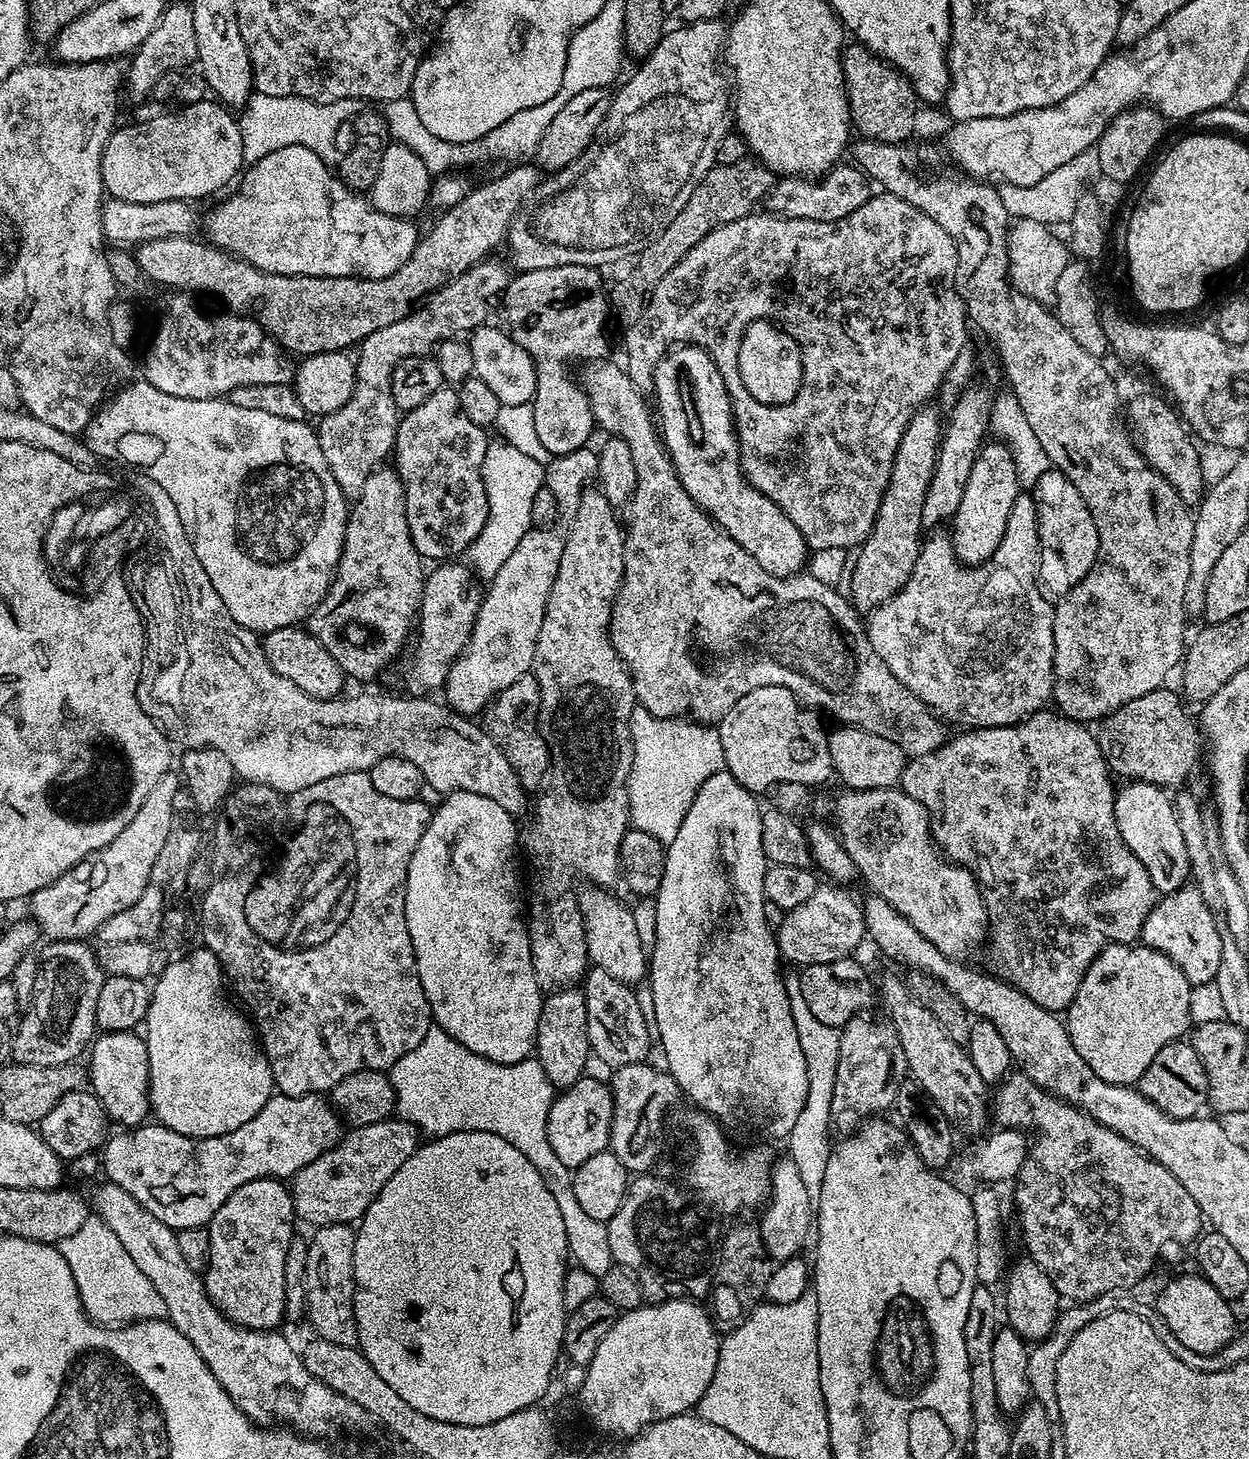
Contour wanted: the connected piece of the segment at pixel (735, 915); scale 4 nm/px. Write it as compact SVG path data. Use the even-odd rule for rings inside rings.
M726 770L716 772L694 794L694 802L690 802L690 810L686 810L686 818L682 818L682 826L678 834L666 846L664 853L664 873L662 882L655 894L656 901L656 941L650 949L650 987L654 998L655 1035L658 1037L658 1048L664 1051L663 1063L666 1071L674 1078L681 1093L696 1103L699 1111L706 1112L719 1120L721 1125L733 1124L736 1128L764 1128L764 1132L774 1139L783 1141L794 1130L794 1122L798 1122L798 1114L806 1106L808 1094L808 1071L806 1058L802 1054L802 1045L798 1042L798 1030L794 1026L794 1014L790 1010L788 997L789 985L784 984L780 977L780 946L773 929L766 926L764 913L764 879L770 867L764 857L762 846L762 818L764 812L757 797L742 782L735 780Z

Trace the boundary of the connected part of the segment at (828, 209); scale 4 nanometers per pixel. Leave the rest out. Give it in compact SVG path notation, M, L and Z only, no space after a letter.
M841 162L819 178L785 176L777 179L766 197L767 211L786 218L810 218L814 222L834 222L846 218L846 214L854 214L858 206L871 198L874 188L859 168L848 164Z

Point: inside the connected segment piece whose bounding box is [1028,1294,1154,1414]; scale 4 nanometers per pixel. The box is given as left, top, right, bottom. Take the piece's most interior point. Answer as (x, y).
(1043, 1358)

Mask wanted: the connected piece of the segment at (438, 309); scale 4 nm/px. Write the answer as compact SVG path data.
M485 258L470 270L463 272L458 278L451 280L446 286L442 286L436 292L431 292L423 301L422 306L409 312L406 318L398 322L390 322L390 326L382 326L382 330L374 330L363 342L358 345L360 357L355 357L356 381L353 393L344 406L338 410L319 417L316 437L322 446L322 454L326 454L326 466L330 466L330 474L334 474L334 482L342 490L342 494L354 498L362 494L362 486L366 486L366 478L378 467L385 463L384 460L393 455L396 446L396 427L400 425L401 413L394 402L392 393L392 375L402 362L411 356L427 356L443 340L463 337L471 334L474 329L481 327L484 320L492 312L492 307L497 307L498 301L508 289L510 268L507 263L499 264L494 258Z

